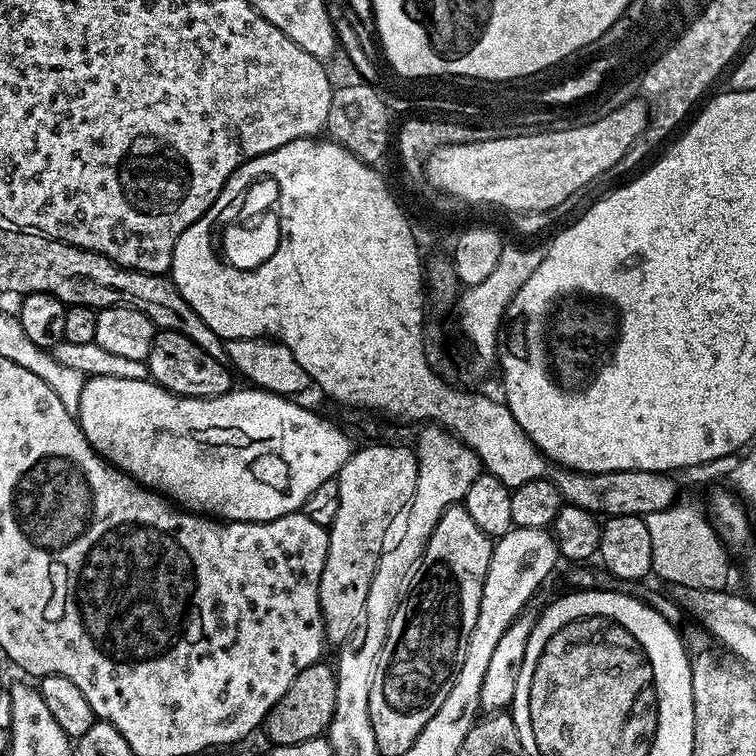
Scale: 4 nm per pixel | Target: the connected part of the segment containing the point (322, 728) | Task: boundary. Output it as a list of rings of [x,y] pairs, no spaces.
[[[317,662],[306,666],[290,685],[290,690],[278,698],[276,705],[266,714],[262,733],[272,746],[294,746],[298,742],[321,739],[334,718],[334,700],[338,695],[336,670],[331,663]]]

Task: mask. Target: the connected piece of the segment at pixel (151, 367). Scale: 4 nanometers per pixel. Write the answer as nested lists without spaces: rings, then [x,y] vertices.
[[[174,330],[157,331],[147,362],[149,377],[179,396],[214,398],[231,392],[234,388],[233,373],[225,361],[215,360],[213,356],[206,354],[206,350],[202,350],[202,346],[190,342],[186,334],[178,334]]]

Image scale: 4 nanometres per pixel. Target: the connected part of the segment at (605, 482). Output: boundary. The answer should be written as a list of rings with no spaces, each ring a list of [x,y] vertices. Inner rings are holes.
[[[557,467],[556,473],[550,476],[553,484],[558,486],[561,497],[567,503],[578,506],[587,512],[594,512],[601,517],[609,516],[648,516],[654,510],[666,510],[677,503],[678,485],[671,475],[662,472],[647,472],[646,470],[618,470],[617,472],[575,472],[573,468]]]

